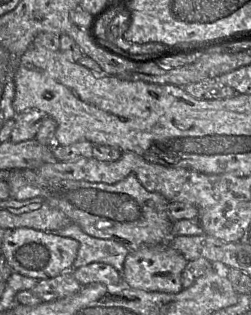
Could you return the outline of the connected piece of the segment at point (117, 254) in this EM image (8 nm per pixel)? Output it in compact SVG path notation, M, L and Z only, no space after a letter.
M73 222L54 233L78 241L79 248L73 269L93 262L101 262L113 266L123 278L124 260L130 250L122 243L112 239L93 237Z

